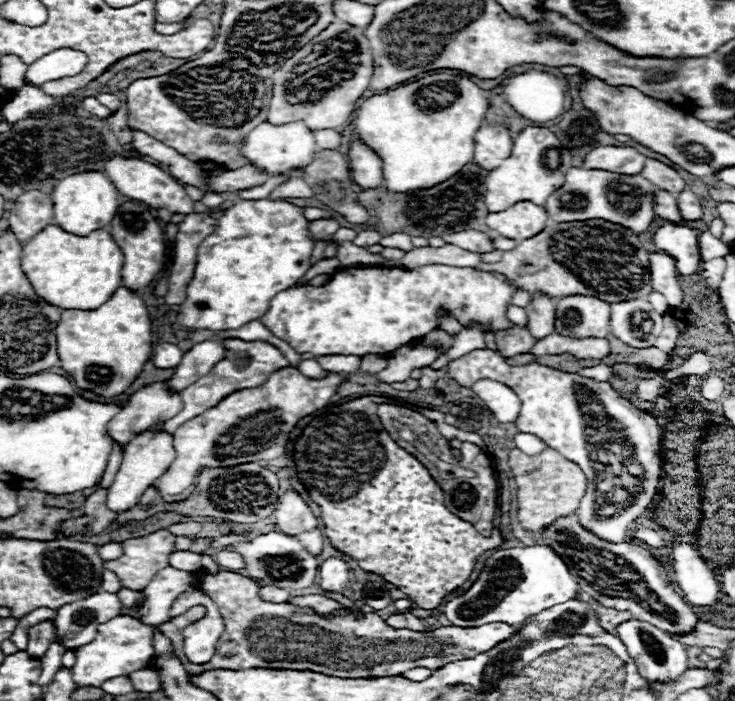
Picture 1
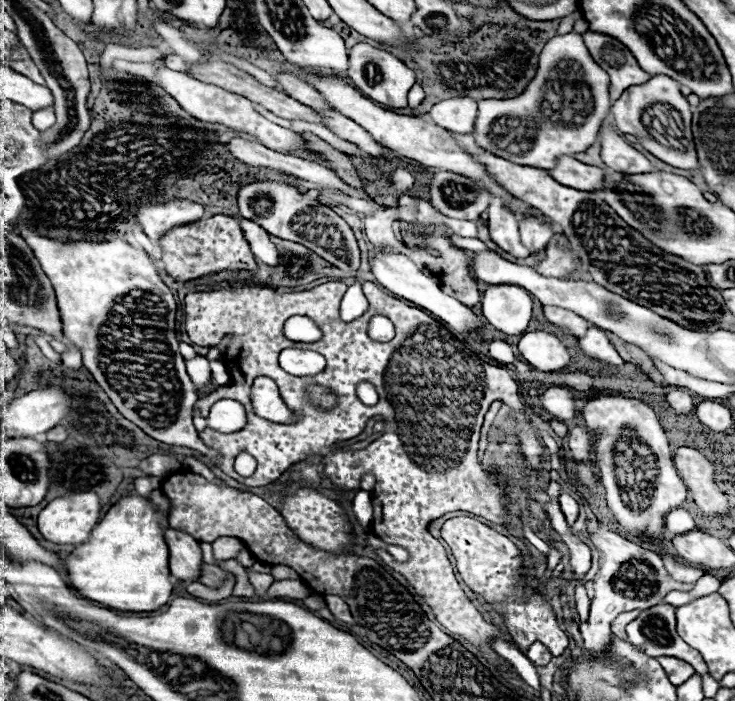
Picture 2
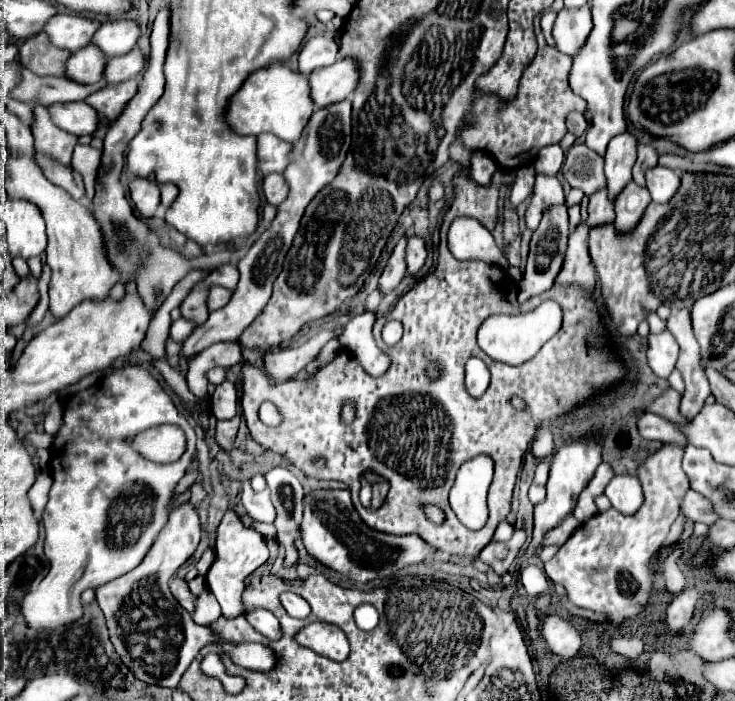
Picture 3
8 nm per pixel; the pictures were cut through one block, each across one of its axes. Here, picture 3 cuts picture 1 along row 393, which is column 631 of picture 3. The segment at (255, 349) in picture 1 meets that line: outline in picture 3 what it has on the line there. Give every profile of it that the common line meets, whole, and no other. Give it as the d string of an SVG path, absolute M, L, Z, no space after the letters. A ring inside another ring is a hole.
M630 182L614 202L616 232L626 234L628 230L634 230L640 222L640 216L644 216L644 210L648 208L648 204L650 204L648 190L640 190L640 186Z

